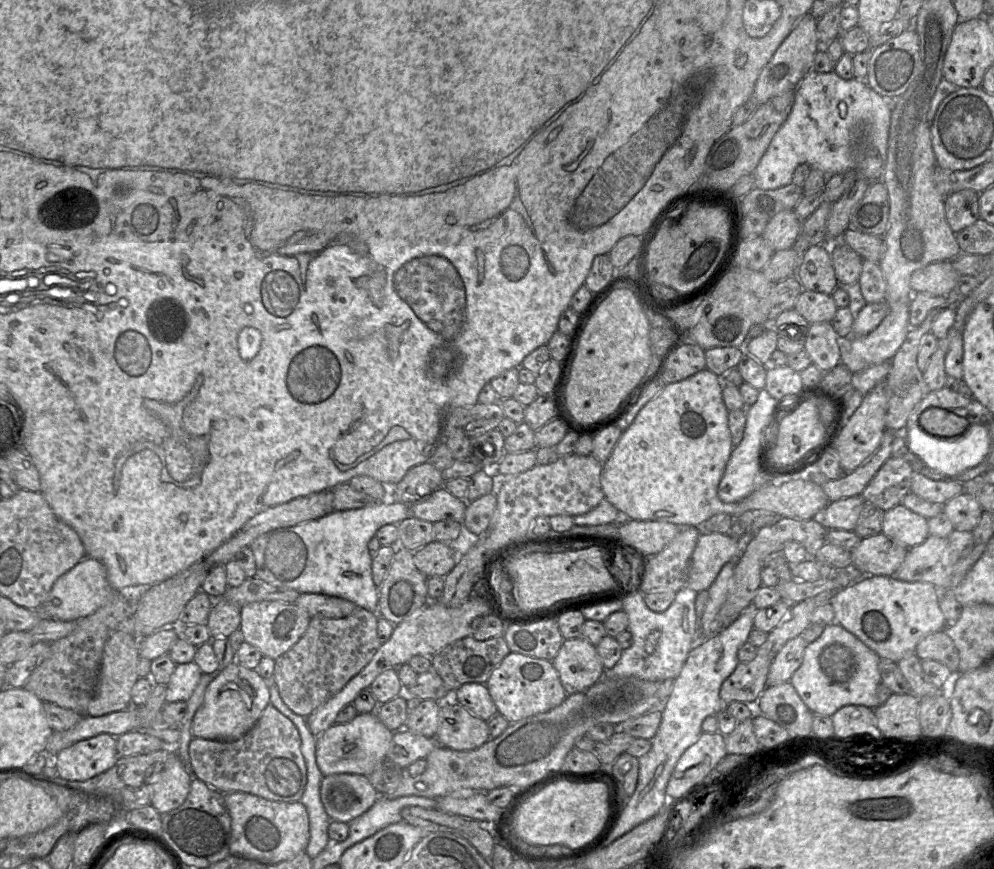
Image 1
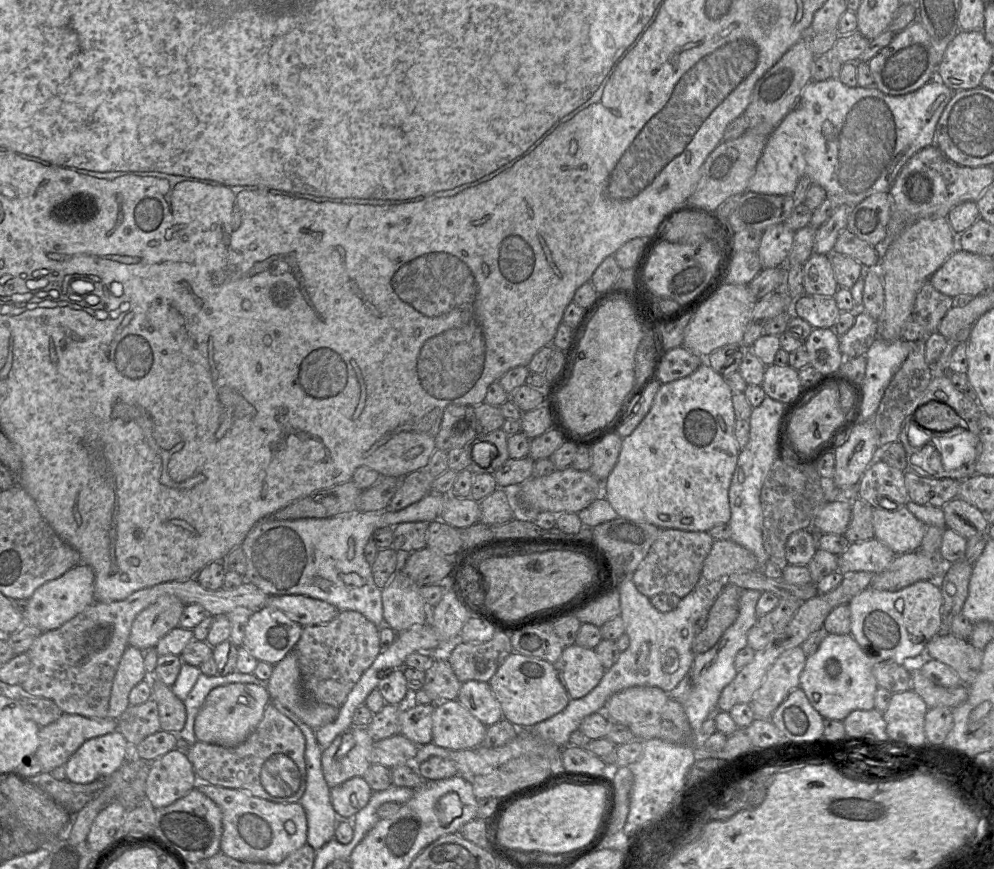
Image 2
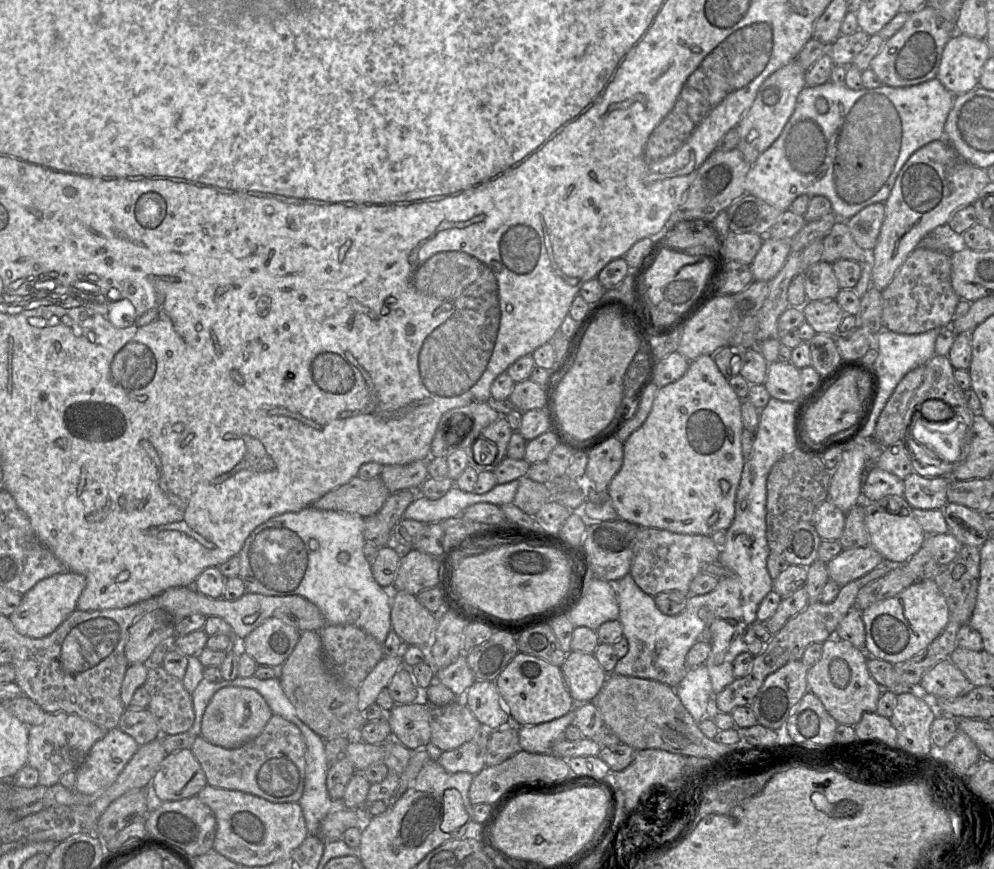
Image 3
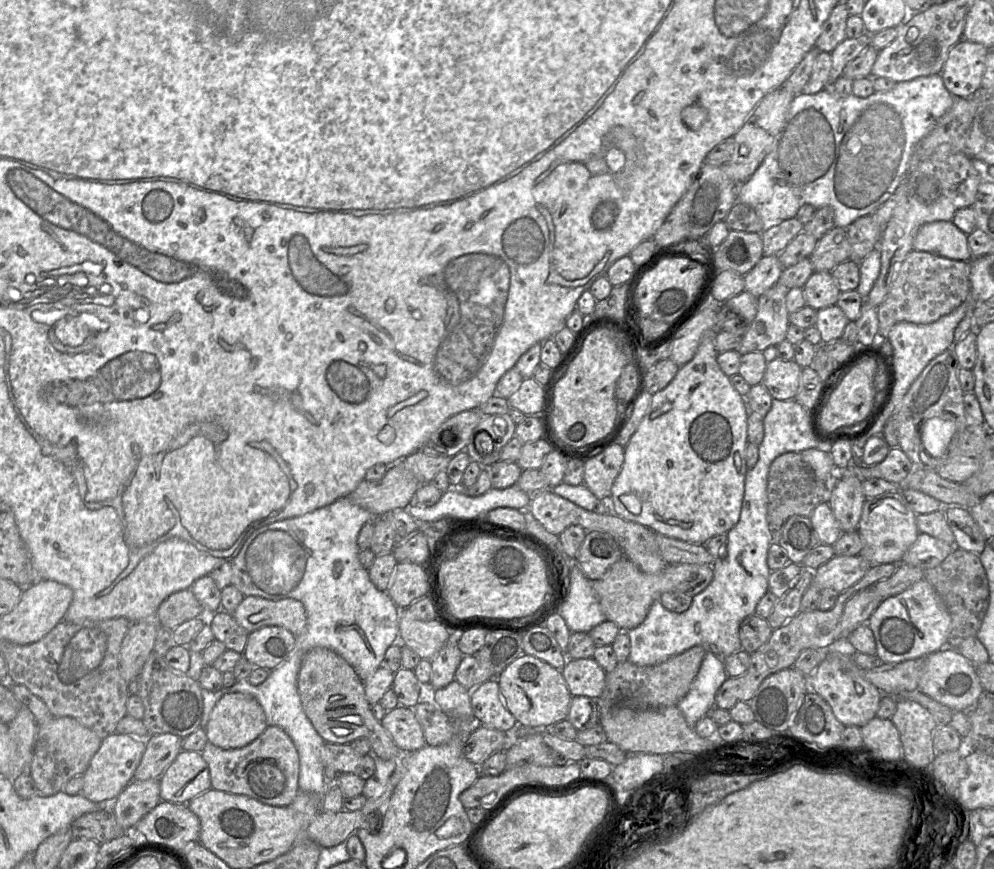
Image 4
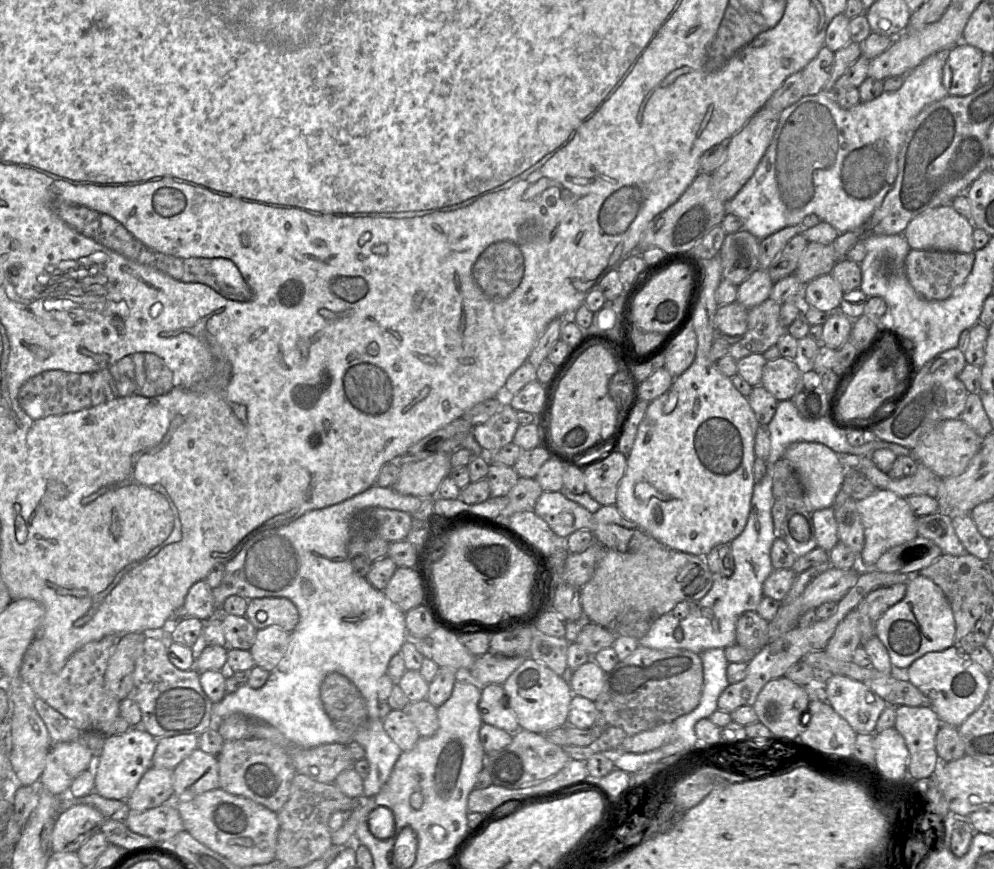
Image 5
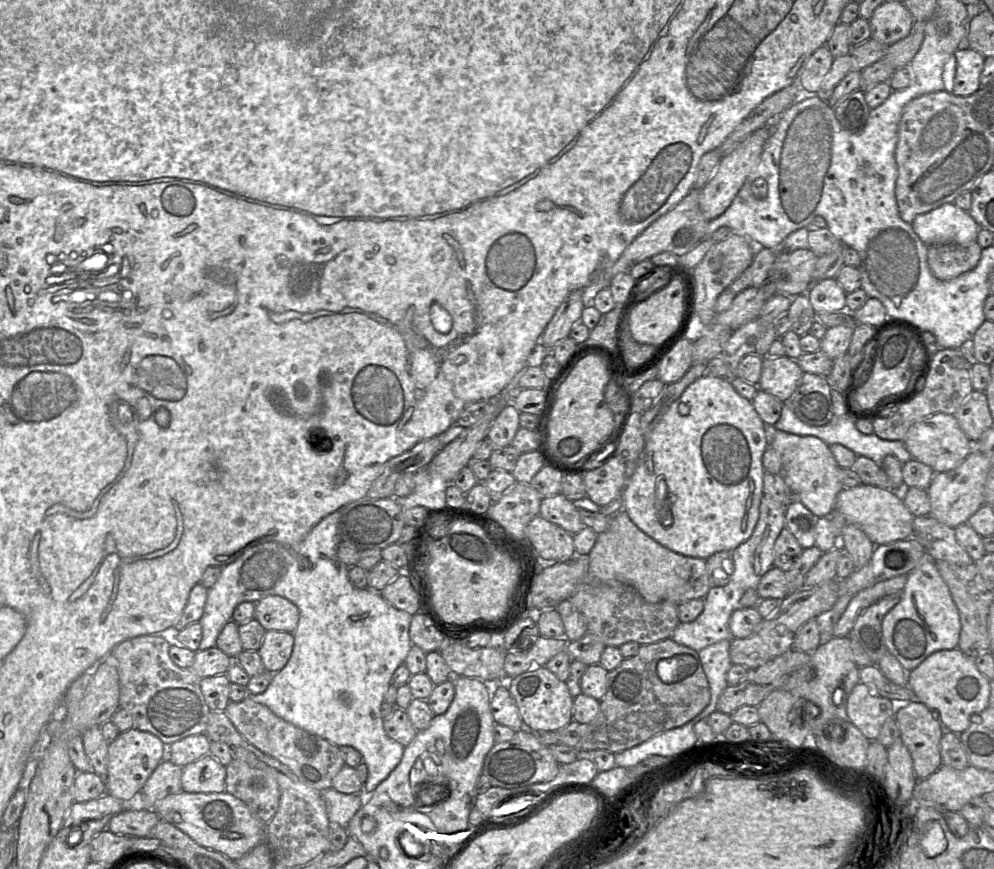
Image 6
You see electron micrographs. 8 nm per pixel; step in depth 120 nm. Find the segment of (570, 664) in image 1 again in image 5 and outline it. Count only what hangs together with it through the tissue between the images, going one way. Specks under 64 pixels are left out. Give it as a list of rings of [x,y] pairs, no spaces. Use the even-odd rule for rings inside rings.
[[[591,658],[570,675],[570,687],[574,695],[595,702],[602,691],[605,672]]]

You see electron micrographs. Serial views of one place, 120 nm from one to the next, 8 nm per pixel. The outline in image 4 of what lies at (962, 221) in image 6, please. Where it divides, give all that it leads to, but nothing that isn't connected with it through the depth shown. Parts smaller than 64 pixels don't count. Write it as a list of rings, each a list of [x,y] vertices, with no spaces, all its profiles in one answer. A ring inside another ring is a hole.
[[[933,221],[923,224],[917,231],[913,248],[939,254],[951,259],[970,261],[971,254],[968,235],[952,221]]]

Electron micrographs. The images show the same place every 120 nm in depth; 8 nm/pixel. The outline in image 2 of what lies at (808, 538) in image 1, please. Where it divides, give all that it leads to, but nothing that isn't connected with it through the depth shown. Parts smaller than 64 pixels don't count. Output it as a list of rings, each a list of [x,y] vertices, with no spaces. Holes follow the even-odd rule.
[[[726,583],[714,600],[704,629],[695,636],[692,642],[694,656],[712,648],[723,633],[735,622],[739,614],[739,600],[742,588]]]

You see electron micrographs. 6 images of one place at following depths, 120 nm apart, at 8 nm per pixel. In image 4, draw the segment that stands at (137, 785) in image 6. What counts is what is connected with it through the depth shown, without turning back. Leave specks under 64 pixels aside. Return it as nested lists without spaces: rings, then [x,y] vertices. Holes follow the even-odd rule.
[[[114,732],[102,740],[83,774],[84,785],[81,794],[91,802],[110,804],[133,781],[134,773],[146,750],[146,739]]]

